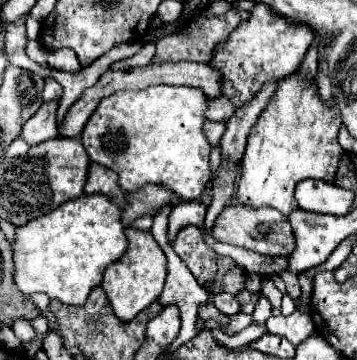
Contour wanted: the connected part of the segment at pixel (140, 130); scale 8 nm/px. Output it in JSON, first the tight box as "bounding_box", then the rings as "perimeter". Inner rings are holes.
{"bounding_box":[83,86,211,200],"perimeter":[[[149,86],[103,98],[83,128],[83,146],[93,162],[119,174],[119,186],[137,192],[145,184],[163,184],[185,200],[195,200],[211,182],[211,144],[203,132],[209,98],[193,86]]]}

